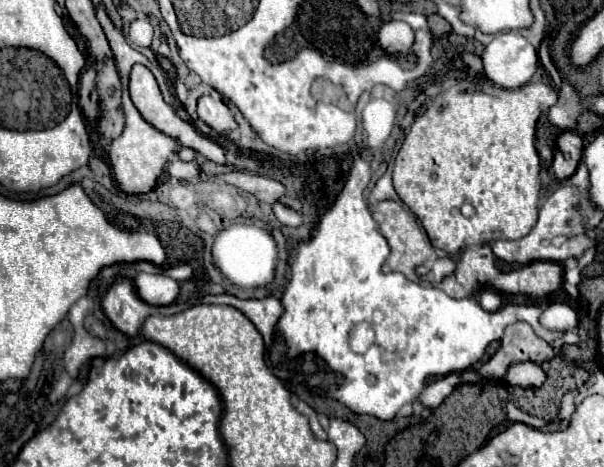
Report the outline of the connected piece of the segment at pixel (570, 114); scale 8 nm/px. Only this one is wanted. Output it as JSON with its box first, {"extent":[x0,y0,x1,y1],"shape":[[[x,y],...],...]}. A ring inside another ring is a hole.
{"extent":[547,83,583,131],"shape":[[[565,83],[561,87],[559,101],[547,111],[547,121],[549,125],[553,125],[559,131],[571,131],[575,129],[581,111],[583,111],[583,105],[581,105],[579,95],[575,93],[575,89],[569,83]]]}

